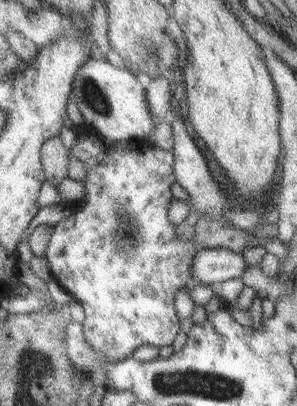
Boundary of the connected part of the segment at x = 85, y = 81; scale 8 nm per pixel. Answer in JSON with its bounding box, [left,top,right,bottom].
[70,57,157,143]

